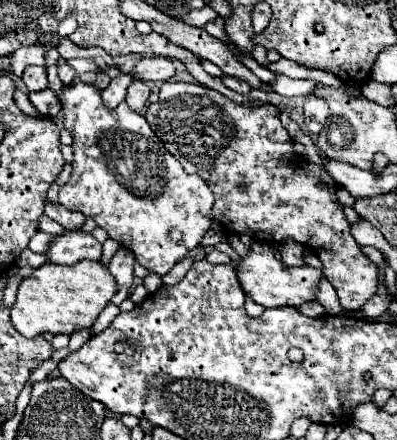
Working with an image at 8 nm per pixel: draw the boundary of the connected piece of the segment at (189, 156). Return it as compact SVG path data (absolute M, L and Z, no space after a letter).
M164 82L158 102L146 110L146 120L154 134L164 142L164 148L182 164L186 174L198 174L214 194L212 218L224 226L228 234L246 234L256 242L274 244L292 238L310 250L320 252L324 264L322 274L338 292L340 304L346 310L360 310L378 290L378 266L362 254L358 242L350 234L350 224L336 198L338 184L324 166L312 164L298 156L292 148L292 138L280 124L278 108L272 104L234 104L226 96L200 84Z

